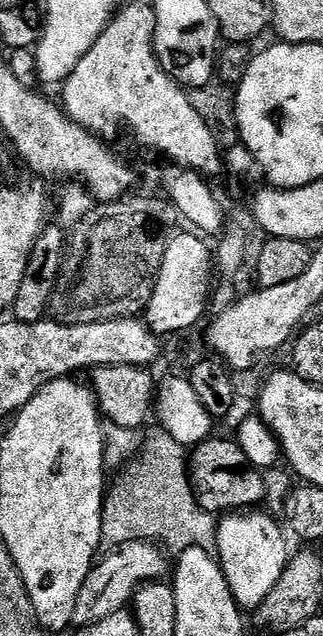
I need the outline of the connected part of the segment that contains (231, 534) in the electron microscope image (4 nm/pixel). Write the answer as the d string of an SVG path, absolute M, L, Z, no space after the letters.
M248 509L242 513L227 513L218 520L217 529L217 558L219 568L223 571L225 581L233 593L235 603L240 609L254 609L269 597L273 585L281 577L289 558L287 551L287 539L283 536L283 531L267 515L262 515L262 510Z

